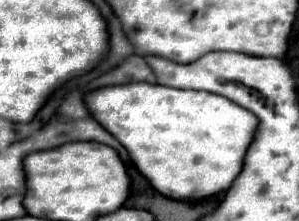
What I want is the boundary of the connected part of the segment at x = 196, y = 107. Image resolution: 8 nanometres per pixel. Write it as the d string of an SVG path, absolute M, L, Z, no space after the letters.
M129 83L103 87L87 95L91 115L129 151L137 169L151 181L151 185L169 199L207 199L227 191L243 169L245 153L255 139L259 119L239 107L237 103L207 91L183 91L163 85Z

